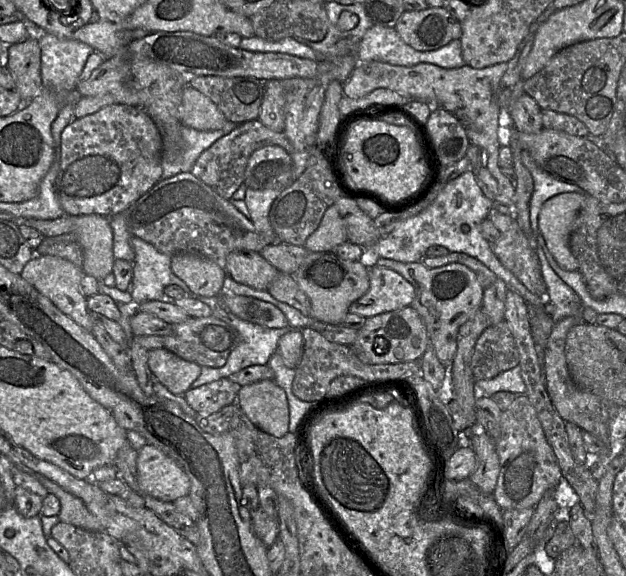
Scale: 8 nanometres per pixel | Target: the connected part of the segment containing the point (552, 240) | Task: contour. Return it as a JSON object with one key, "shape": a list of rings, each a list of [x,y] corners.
{"shape":[[[561,193],[546,200],[539,212],[539,231],[558,265],[566,271],[579,269],[569,241],[573,224],[585,199],[585,193]]]}

